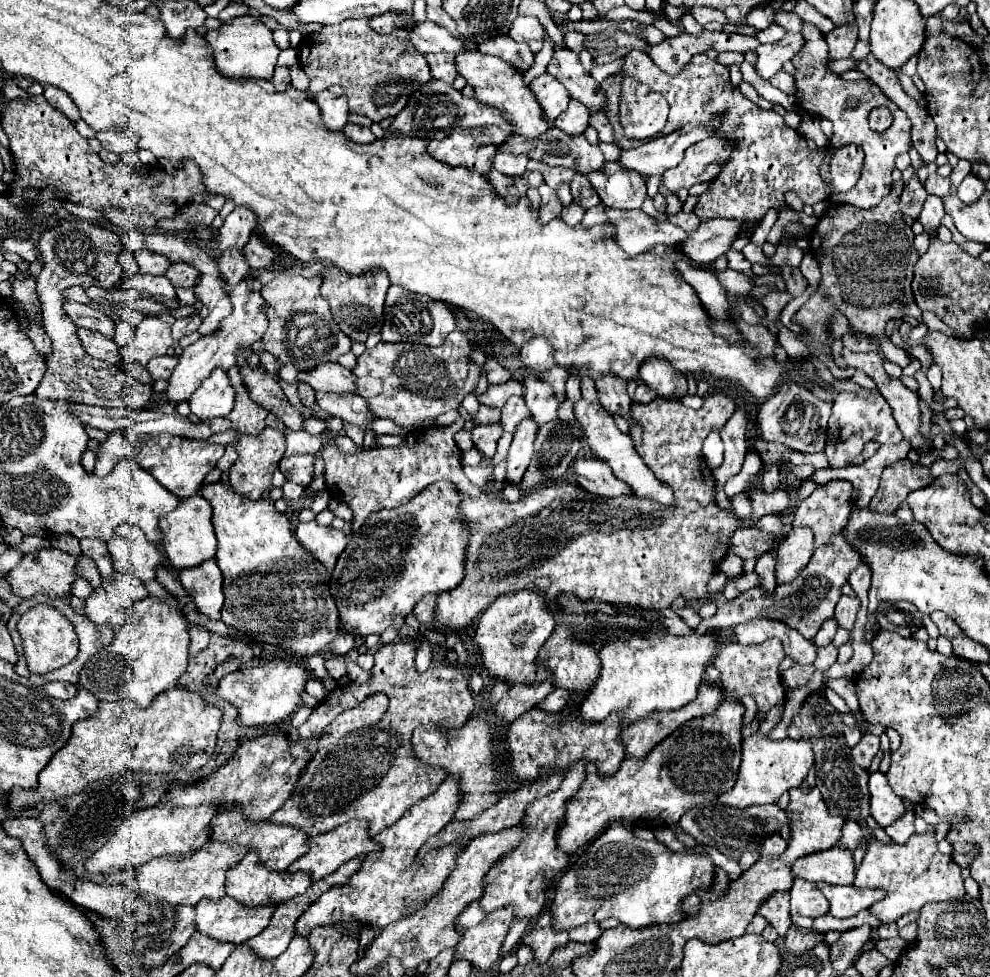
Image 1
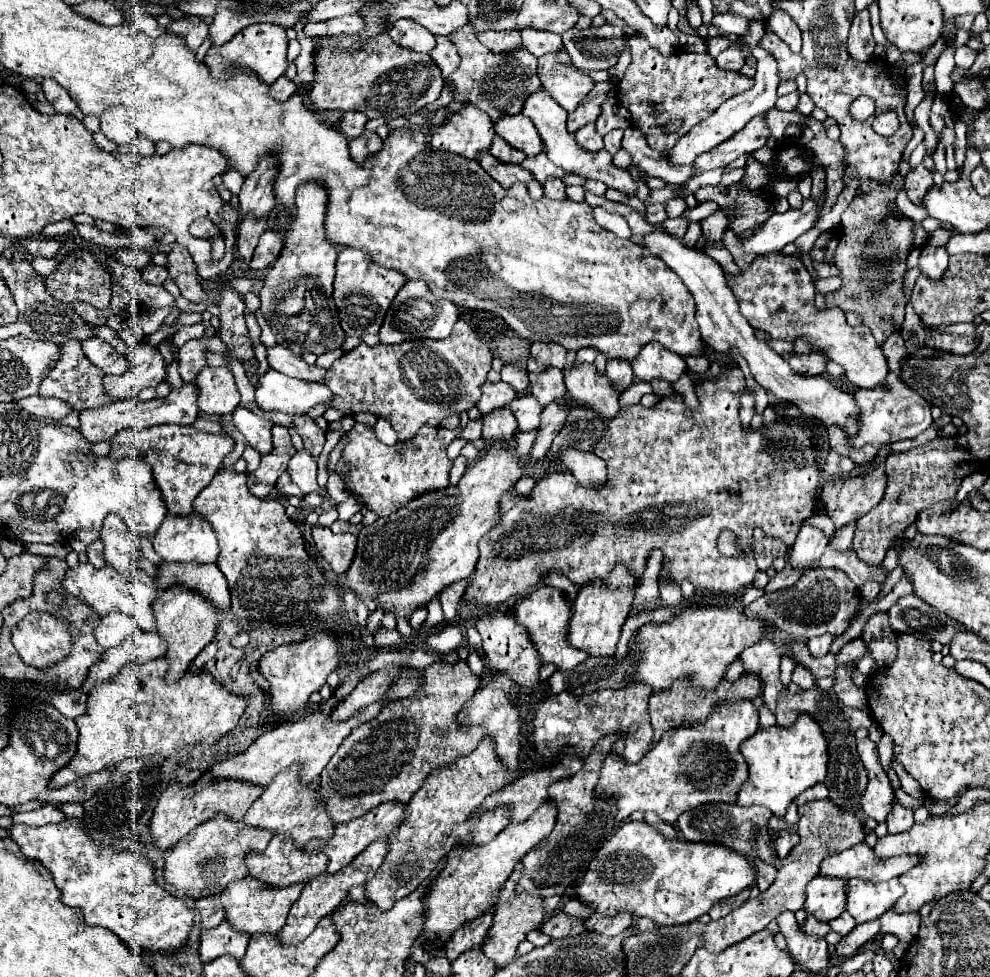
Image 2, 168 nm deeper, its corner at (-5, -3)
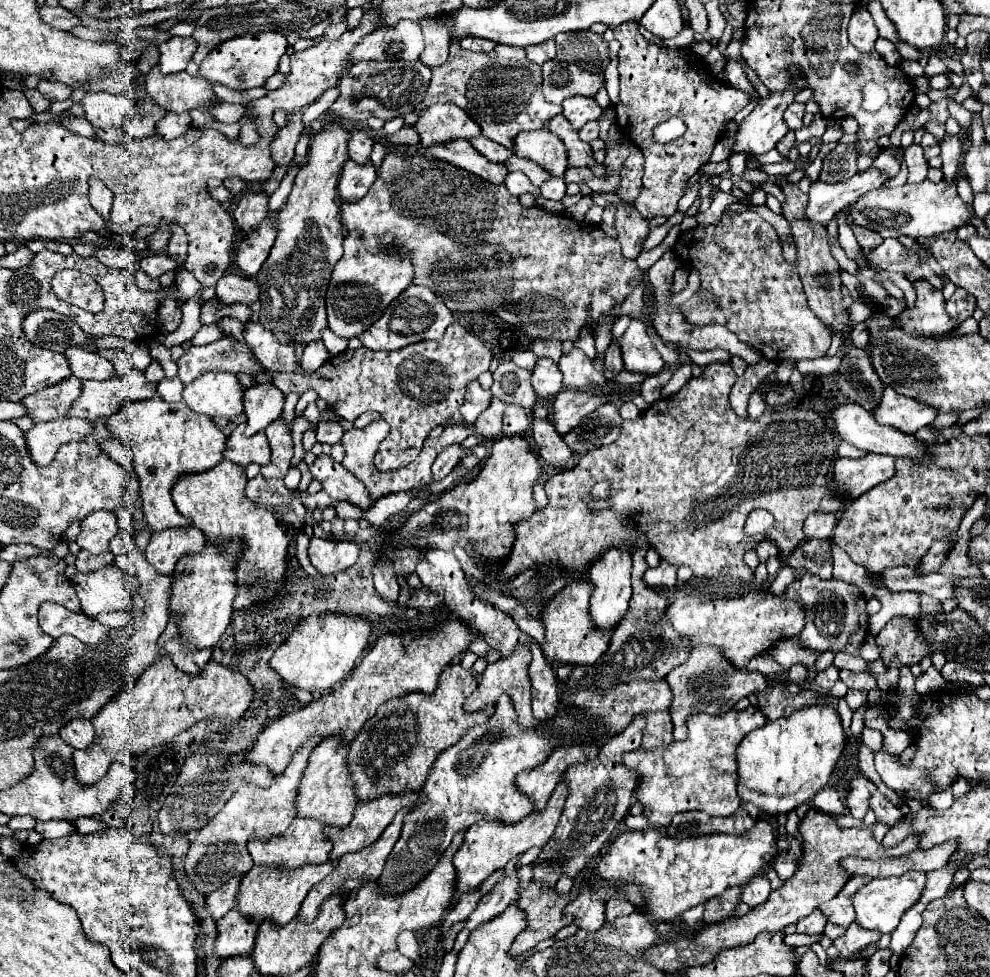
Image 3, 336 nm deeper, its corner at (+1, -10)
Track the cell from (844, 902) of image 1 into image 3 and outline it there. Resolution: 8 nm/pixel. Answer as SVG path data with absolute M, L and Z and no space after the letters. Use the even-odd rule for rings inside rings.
M910 871L900 877L882 877L882 879L872 879L868 885L864 885L856 895L854 895L854 909L856 909L856 923L862 925L864 929L878 929L882 933L892 933L902 915L918 903L922 891L926 885L926 873L922 871Z

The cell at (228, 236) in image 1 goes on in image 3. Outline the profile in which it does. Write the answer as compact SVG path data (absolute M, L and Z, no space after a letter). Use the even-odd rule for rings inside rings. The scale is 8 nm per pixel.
M298 111L298 113L290 115L288 125L284 129L280 129L276 139L272 141L272 157L278 161L278 167L268 183L258 183L258 189L264 191L264 195L270 195L278 189L290 161L294 159L294 147L302 133L304 133L304 123L302 123L302 113Z

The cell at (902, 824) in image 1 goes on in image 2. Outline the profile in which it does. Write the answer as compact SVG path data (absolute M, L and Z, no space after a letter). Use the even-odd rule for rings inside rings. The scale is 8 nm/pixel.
M900 804L894 806L894 812L890 812L890 818L886 820L888 824L888 832L890 834L900 834L900 832L906 832L912 828L914 820L912 820L912 812L902 808Z

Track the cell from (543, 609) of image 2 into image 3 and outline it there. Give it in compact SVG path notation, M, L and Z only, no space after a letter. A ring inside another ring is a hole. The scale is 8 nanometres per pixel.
M572 581L546 603L546 611L542 615L542 623L546 627L546 643L542 645L542 651L550 663L592 665L610 647L612 631L610 633L598 631L598 627L592 623L590 617L592 591L594 585L590 581Z

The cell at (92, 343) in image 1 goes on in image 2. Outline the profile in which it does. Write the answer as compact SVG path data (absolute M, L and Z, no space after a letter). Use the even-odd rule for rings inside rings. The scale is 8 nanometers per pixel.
M98 336L82 340L82 350L88 356L88 360L96 364L104 374L122 374L128 368L126 358L118 354L114 348L110 348L110 344L100 340Z

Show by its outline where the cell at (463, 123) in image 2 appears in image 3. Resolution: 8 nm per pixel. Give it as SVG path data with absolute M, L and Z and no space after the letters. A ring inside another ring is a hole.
M436 103L428 107L418 117L414 129L420 135L422 147L480 135L480 125L452 103Z

